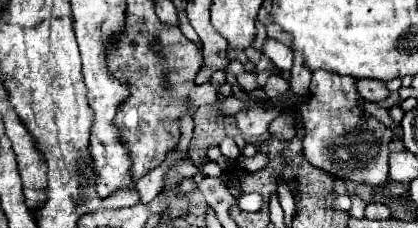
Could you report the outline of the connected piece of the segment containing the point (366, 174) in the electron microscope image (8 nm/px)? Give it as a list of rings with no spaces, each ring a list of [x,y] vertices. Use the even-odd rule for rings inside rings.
[[[314,70],[306,102],[294,108],[294,127],[302,128],[302,154],[304,158],[340,180],[378,186],[388,180],[388,144],[392,130],[374,116],[368,116],[360,104],[362,96],[356,90],[356,78],[340,76],[328,70]]]

